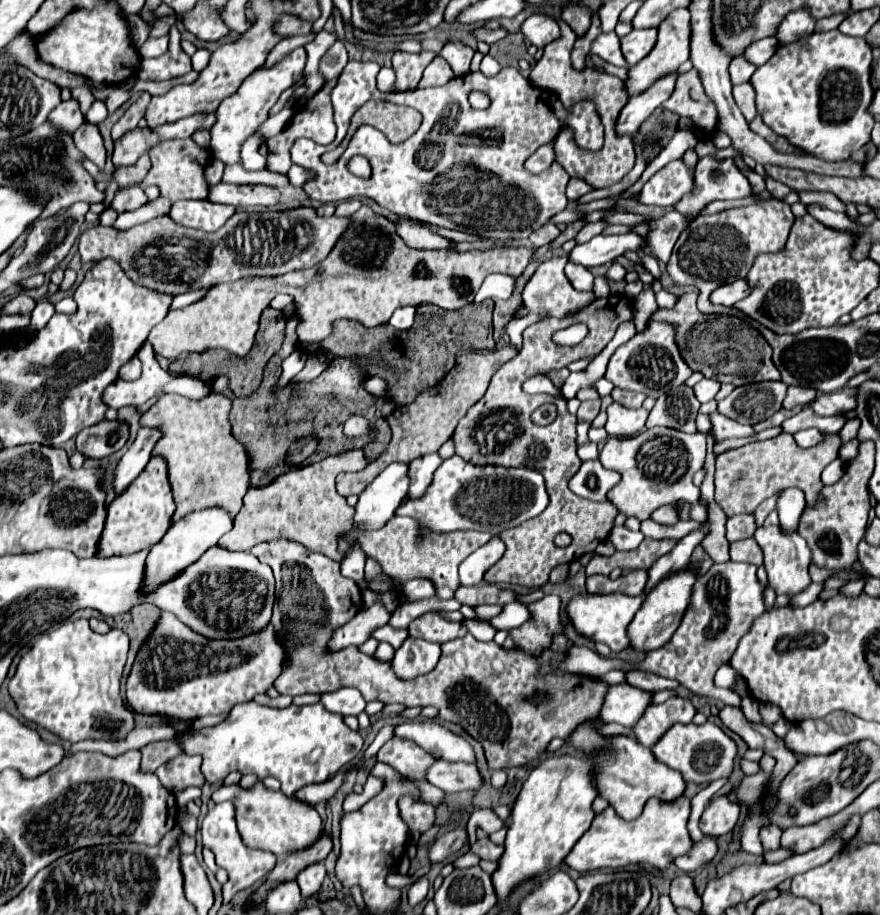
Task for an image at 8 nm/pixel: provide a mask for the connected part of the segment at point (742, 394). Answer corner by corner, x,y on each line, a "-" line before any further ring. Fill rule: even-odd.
758,382
738,386
728,398
718,402
718,412
742,424
756,424
782,408
786,388
788,386
784,382

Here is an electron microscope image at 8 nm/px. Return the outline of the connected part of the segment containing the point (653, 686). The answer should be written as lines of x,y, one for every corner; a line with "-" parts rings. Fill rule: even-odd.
630,670
626,672
626,684
640,688
640,690
648,690
648,692
656,692
656,690
676,690
678,682
676,680
666,680
662,676
650,674
650,672
642,672
642,670

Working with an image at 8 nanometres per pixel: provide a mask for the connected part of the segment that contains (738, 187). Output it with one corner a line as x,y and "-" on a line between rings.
704,156
696,164
694,172
694,194
686,194
674,206
676,212
692,222
702,208
714,200
736,200
750,194
750,184
744,174
736,168
734,160
718,160
714,156

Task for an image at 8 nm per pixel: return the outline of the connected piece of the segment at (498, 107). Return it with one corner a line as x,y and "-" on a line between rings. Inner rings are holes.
348,62
342,70
338,84
332,90
334,122
338,126
332,144
320,145
302,138
292,144
292,164
314,174
302,186
310,200
340,202
368,196
378,206
424,224
462,230
490,240
528,238
536,228
568,206
568,174
556,162
548,172
530,174
524,168
526,158
540,146
552,144
564,128
572,128
574,140
582,150
596,152
604,144
604,128
592,100
582,100
566,108
554,92
540,90
524,80
518,68
502,68
502,72
492,78
486,78
482,72
468,72
452,78
444,86
392,94
384,94
376,88
378,70
380,66
376,62
-
472,90
486,92
492,98
488,110
474,110
468,104
468,94
-
366,100
388,100
392,104
416,108
422,114
418,132
402,144
390,144
378,130
372,128
372,134
360,134
364,130
360,128
340,160
332,166
324,164
320,156
344,140
350,118
-
356,154
370,160
370,178
354,176
348,170
346,164

